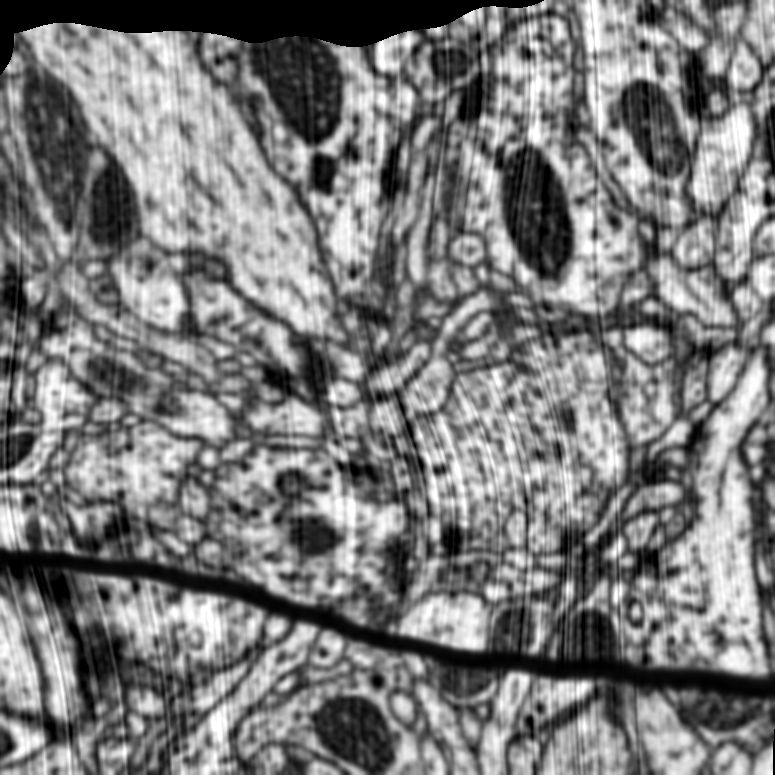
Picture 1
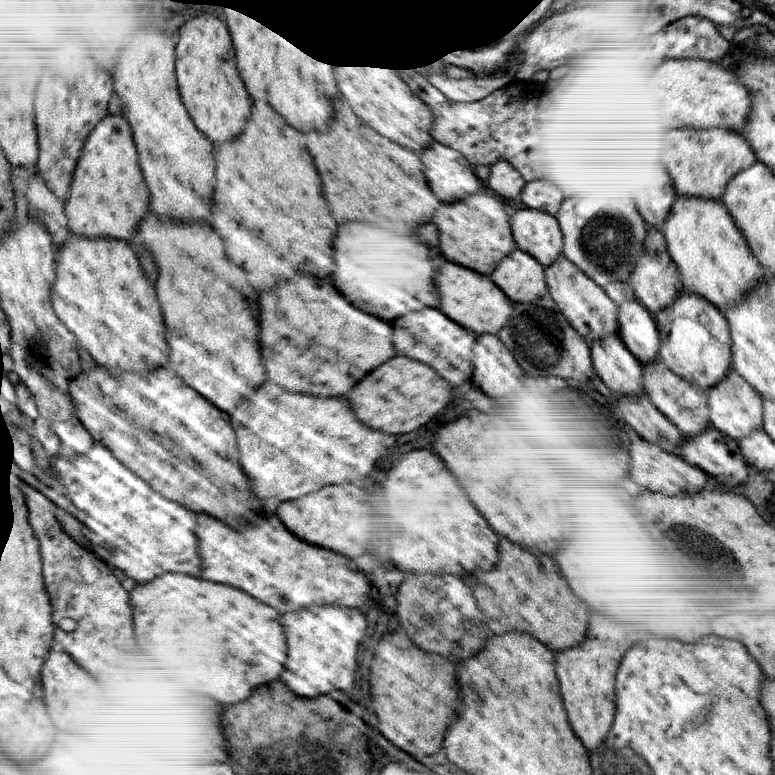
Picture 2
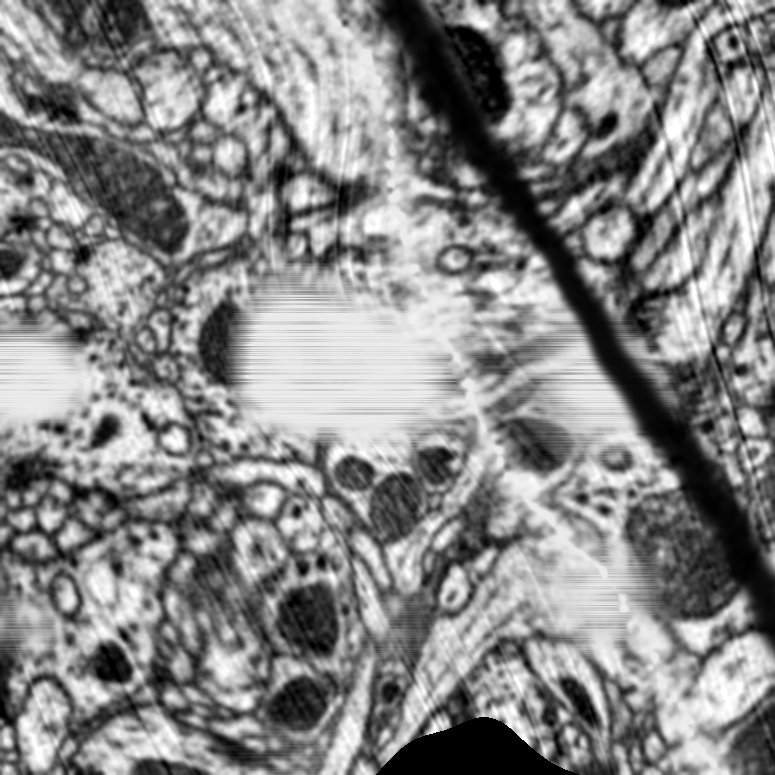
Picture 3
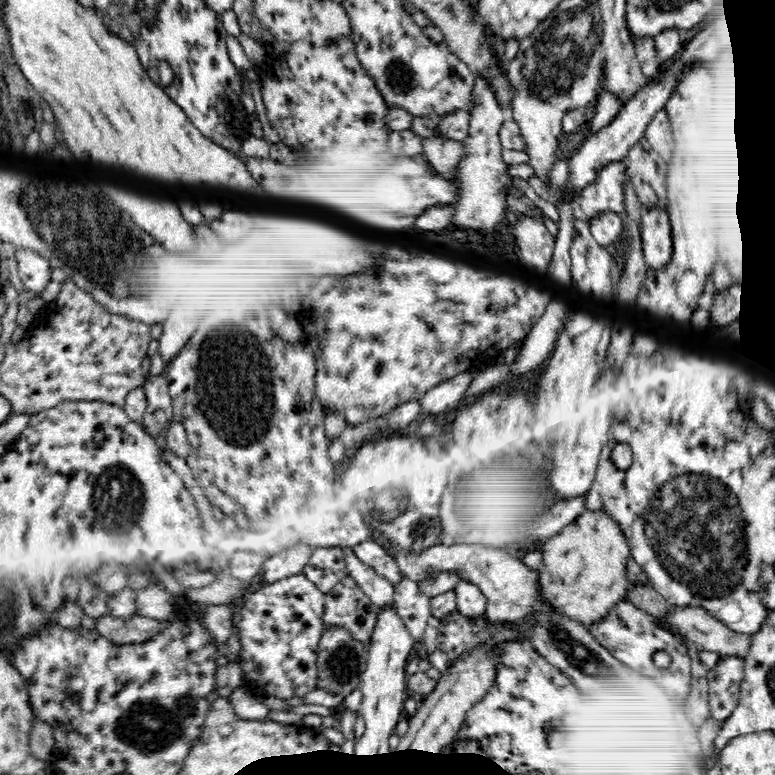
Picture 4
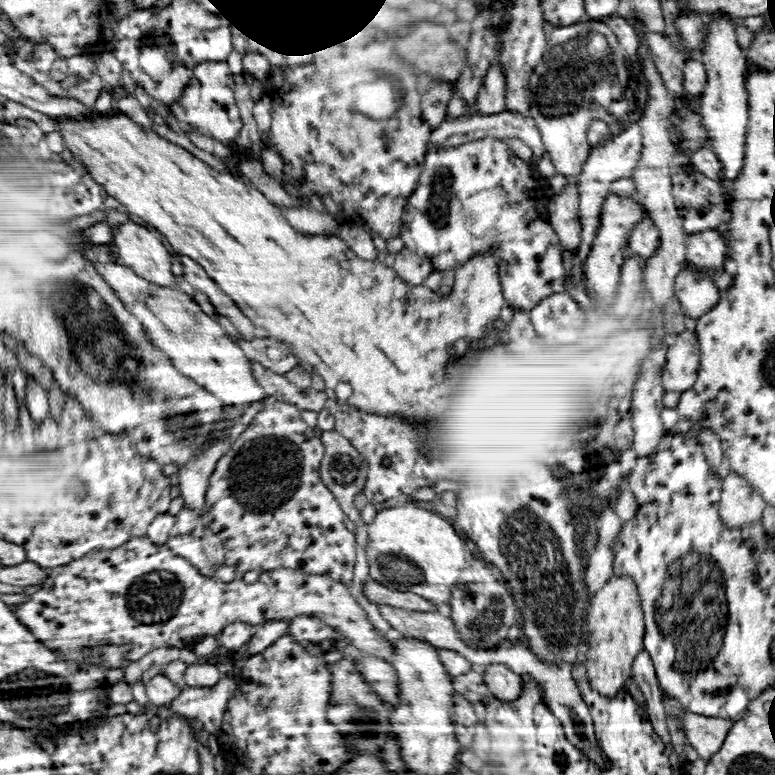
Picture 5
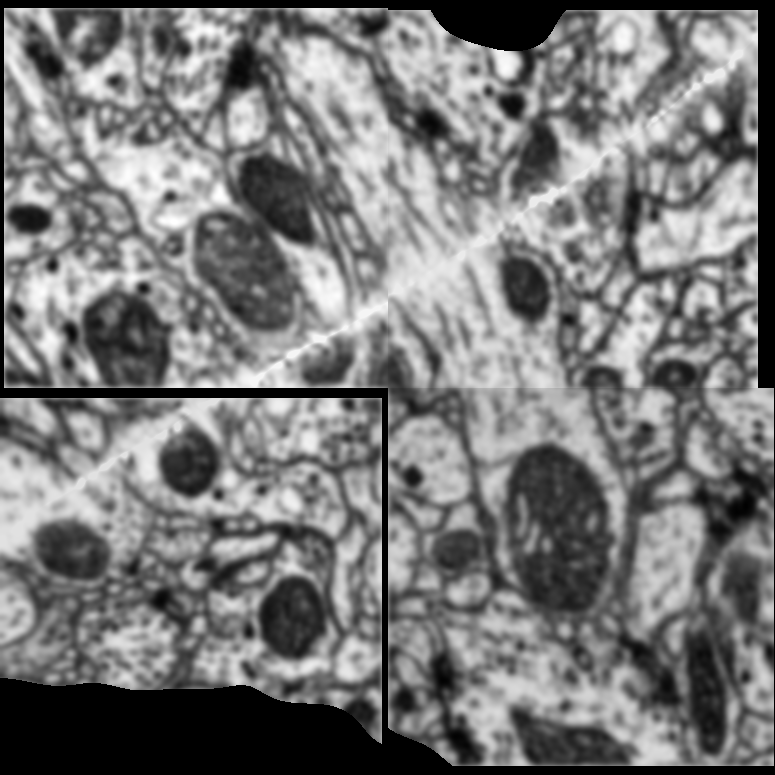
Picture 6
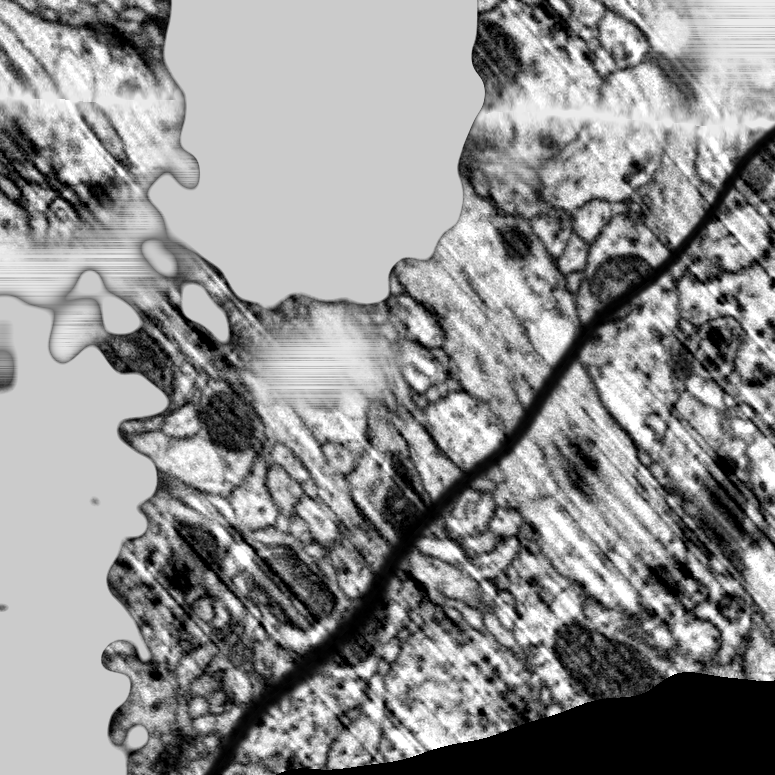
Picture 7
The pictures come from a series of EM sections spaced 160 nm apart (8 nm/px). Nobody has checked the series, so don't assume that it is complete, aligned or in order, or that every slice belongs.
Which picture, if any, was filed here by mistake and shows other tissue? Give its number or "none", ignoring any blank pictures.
2

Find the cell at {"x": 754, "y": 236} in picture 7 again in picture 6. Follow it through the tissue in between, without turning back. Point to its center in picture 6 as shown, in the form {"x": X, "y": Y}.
{"x": 725, "y": 378}

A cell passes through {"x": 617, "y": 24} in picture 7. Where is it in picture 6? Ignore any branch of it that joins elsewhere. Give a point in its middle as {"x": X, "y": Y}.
{"x": 684, "y": 180}

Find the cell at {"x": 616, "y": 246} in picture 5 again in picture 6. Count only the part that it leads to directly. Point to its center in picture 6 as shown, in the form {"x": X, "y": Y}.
{"x": 636, "y": 404}

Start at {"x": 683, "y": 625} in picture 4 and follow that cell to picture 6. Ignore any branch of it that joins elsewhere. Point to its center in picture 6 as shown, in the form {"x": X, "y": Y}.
{"x": 764, "y": 735}

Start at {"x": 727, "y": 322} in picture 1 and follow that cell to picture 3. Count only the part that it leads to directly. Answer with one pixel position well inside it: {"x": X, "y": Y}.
{"x": 620, "y": 114}

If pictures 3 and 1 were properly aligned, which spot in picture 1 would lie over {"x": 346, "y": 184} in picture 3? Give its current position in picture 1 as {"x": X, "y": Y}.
{"x": 386, "y": 377}

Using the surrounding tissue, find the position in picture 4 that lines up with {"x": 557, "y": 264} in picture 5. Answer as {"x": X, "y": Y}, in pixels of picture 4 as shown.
{"x": 545, "y": 250}

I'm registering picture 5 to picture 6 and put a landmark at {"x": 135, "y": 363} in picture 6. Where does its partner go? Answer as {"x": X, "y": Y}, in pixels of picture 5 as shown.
{"x": 96, "y": 537}

